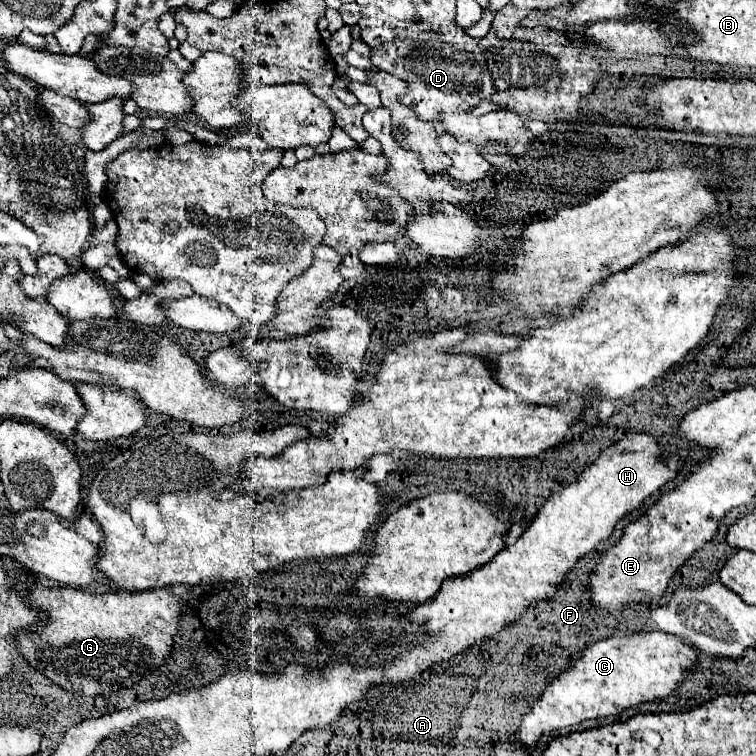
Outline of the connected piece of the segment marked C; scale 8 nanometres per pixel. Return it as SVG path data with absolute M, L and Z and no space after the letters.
M662 631L596 641L586 647L578 659L572 659L570 665L558 673L558 677L546 683L544 693L522 717L516 731L518 743L524 749L532 749L544 733L574 727L586 719L618 715L642 701L668 697L684 681L694 661L694 645Z

